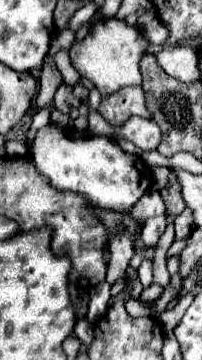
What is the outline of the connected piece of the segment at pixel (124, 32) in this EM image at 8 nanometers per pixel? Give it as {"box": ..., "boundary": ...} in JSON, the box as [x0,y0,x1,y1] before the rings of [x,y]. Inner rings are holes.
{"box":[70,19,146,95],"boundary":[[[102,19],[94,25],[92,33],[88,33],[82,41],[76,41],[70,49],[70,59],[74,69],[80,73],[80,77],[92,79],[92,83],[98,87],[102,95],[114,93],[122,87],[136,87],[140,85],[140,57],[146,47],[144,37],[138,29],[128,27],[124,21],[118,19]]]}

